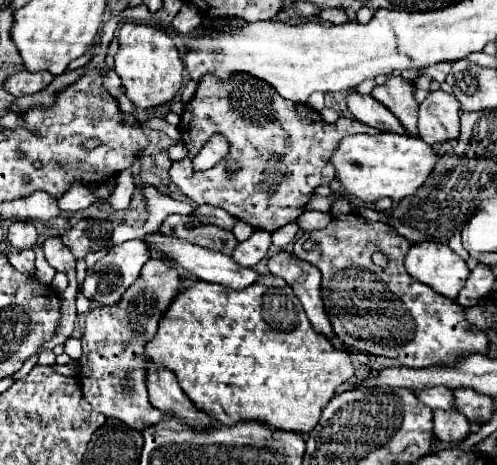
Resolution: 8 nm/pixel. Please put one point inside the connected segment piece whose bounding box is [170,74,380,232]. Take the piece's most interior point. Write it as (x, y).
(285, 148)

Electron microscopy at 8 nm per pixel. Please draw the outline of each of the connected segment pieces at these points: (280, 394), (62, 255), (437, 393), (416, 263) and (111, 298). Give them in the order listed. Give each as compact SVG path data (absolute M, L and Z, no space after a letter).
M262 274L260 276L260 282L256 282L256 286L248 286L248 290L228 290L228 288L212 286L212 284L206 284L206 282L194 282L166 310L164 320L160 320L156 338L152 342L148 342L148 350L146 352L148 352L148 356L150 356L150 360L154 364L158 364L158 366L162 366L166 370L172 370L176 374L180 388L194 402L194 406L198 410L202 410L204 414L212 416L216 422L220 422L224 426L234 426L238 422L262 422L262 424L270 426L272 430L288 430L288 432L308 434L318 424L320 412L332 400L336 388L354 376L354 368L350 364L350 354L348 352L342 352L342 350L336 350L334 344L328 338L316 334L312 330L312 324L308 322L308 318L306 318L306 314L302 310L302 304L294 296L292 288L282 278L276 278L272 274Z
M48 238L48 240L42 244L42 248L44 248L44 256L46 256L48 264L50 264L54 270L64 272L64 274L72 274L72 272L74 272L76 260L74 260L72 252L62 244L60 238Z
M434 386L434 388L424 388L420 392L416 392L416 398L430 406L432 410L454 410L454 402L452 402L452 390L448 390L446 386Z
M420 242L404 258L406 272L438 294L454 300L470 274L466 262L448 244Z
M136 238L136 240L128 240L124 244L112 246L106 256L102 256L92 268L86 270L86 278L84 278L80 290L88 300L94 300L102 306L112 306L122 298L124 290L140 276L140 268L148 260L150 260L150 248L144 238Z

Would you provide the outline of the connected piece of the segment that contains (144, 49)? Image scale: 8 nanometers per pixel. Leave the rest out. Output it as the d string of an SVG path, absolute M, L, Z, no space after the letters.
M126 22L120 28L120 50L116 54L114 72L120 76L126 96L136 104L136 108L148 110L170 102L182 86L184 64L180 62L180 52L176 50L172 38L152 26Z

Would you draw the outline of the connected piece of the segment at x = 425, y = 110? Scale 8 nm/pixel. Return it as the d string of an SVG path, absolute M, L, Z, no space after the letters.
M442 90L428 92L418 110L420 138L432 146L458 138L458 120L460 104L452 94Z

